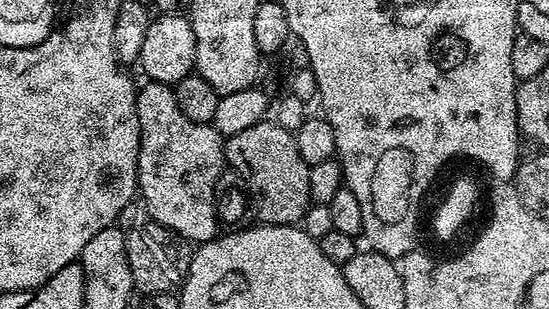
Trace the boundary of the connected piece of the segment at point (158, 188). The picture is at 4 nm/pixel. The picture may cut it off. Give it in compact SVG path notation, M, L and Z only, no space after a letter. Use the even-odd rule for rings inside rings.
M147 82L136 91L135 105L137 106L137 122L139 123L139 157L137 158L137 170L139 171L139 182L137 185L138 195L143 196L143 204L147 207L147 212L152 221L161 226L165 226L169 230L173 230L178 234L182 240L194 242L196 245L204 244L207 240L214 240L217 233L220 231L221 225L217 214L215 213L215 193L220 187L221 179L219 175L222 174L223 168L225 172L225 157L223 155L223 145L225 138L212 123L202 124L201 122L189 122L189 118L185 118L185 114L181 114L181 110L177 106L177 98L175 97L175 89L169 84L157 84L154 82Z

